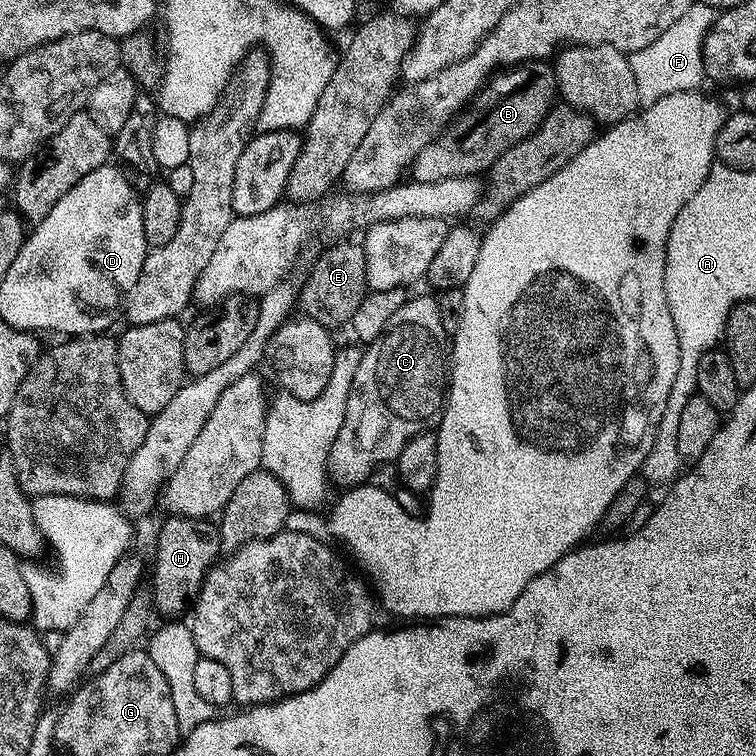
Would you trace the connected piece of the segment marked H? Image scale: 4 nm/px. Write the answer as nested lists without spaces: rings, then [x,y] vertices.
[[[169,515],[160,528],[160,541],[156,544],[156,561],[151,561],[151,607],[164,618],[180,618],[200,592],[204,579],[221,555],[220,529],[211,519],[194,516]]]

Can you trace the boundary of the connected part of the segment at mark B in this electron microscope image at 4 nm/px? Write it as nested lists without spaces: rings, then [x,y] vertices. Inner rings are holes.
[[[529,62],[497,71],[487,85],[468,101],[454,122],[436,139],[430,141],[418,154],[418,158],[414,158],[410,169],[411,179],[418,182],[438,182],[442,178],[480,176],[487,173],[492,163],[502,154],[506,154],[510,146],[522,142],[522,138],[529,136],[543,122],[548,111],[554,107],[557,96],[556,77],[551,63]]]

